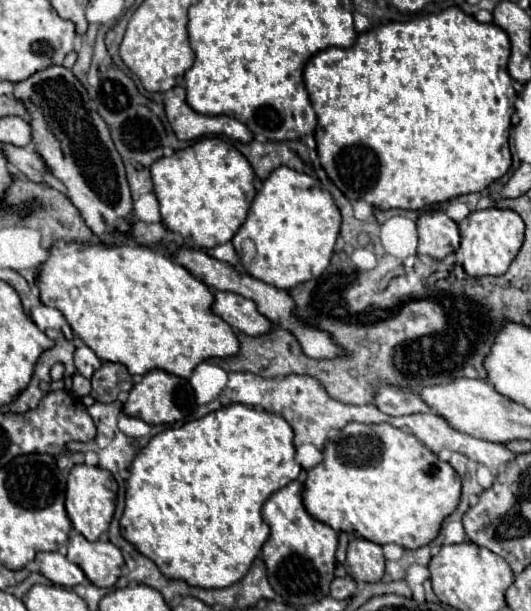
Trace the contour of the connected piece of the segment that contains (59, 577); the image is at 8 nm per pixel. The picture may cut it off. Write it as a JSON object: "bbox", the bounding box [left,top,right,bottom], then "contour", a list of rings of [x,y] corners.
{"bbox":[35,551,87,587],"contour":[[[57,551],[55,553],[37,553],[35,561],[39,565],[39,571],[55,585],[75,587],[75,585],[81,585],[87,581],[85,573]]]}

